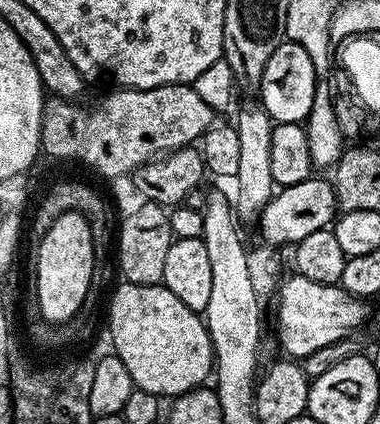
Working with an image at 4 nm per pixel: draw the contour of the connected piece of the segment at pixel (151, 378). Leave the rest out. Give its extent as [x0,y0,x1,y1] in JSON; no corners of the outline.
[109,283,215,399]

